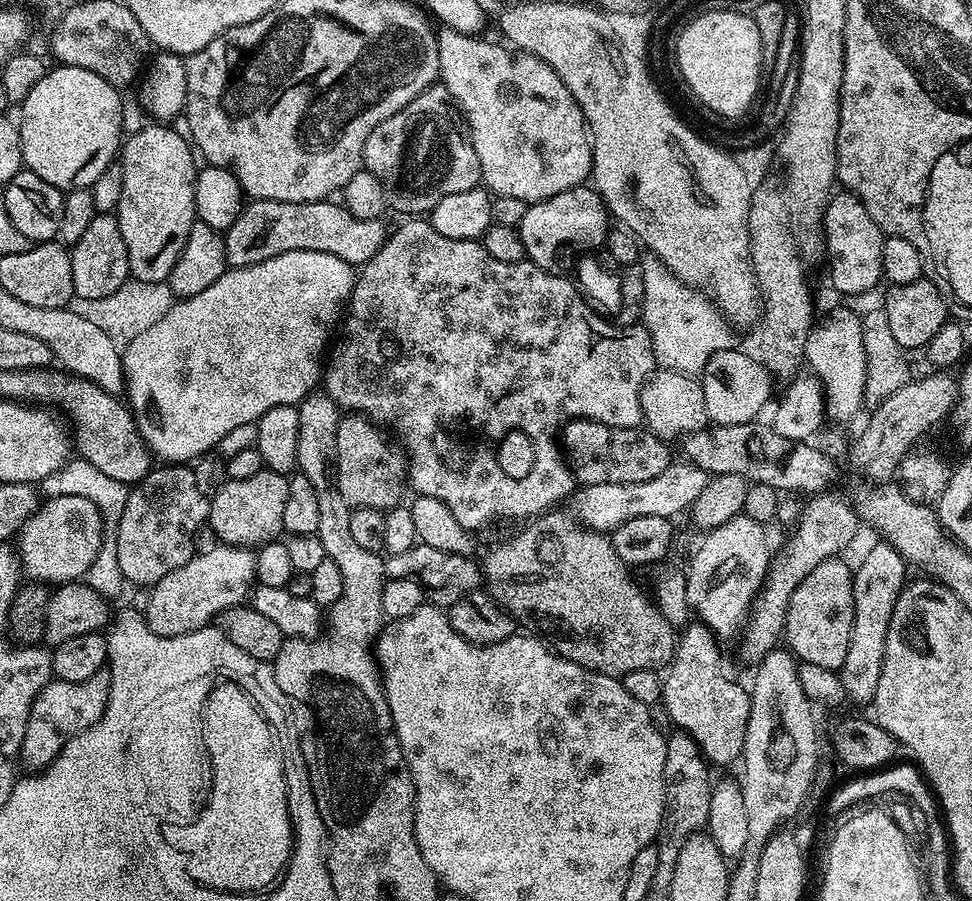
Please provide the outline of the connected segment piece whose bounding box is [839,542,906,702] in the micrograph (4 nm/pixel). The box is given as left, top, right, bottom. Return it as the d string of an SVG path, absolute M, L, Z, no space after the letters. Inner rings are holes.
M878 542L870 555L855 568L852 574L854 586L854 626L850 630L850 646L846 650L846 662L839 669L843 691L852 700L871 701L878 690L878 678L882 674L882 662L886 654L886 634L890 626L890 614L894 614L894 602L906 583L906 562L894 546Z

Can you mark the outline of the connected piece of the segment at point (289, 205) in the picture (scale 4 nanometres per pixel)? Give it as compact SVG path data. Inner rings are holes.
M331 199L314 202L252 200L245 203L240 217L223 233L226 258L229 268L245 268L290 250L318 250L322 254L334 254L334 258L342 258L347 264L363 266L388 241L390 228L384 223L383 219L354 218L343 203Z

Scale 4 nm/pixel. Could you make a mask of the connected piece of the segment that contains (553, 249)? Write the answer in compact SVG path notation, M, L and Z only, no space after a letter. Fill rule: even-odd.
M581 186L554 194L549 200L529 204L519 230L525 257L548 272L560 272L560 260L575 261L581 254L605 247L610 231L610 213L595 187Z

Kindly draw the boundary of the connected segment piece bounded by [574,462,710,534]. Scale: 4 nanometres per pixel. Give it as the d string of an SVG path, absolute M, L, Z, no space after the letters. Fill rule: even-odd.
M673 462L662 470L656 478L648 482L626 482L625 484L603 484L602 486L583 485L575 493L575 519L594 532L611 533L622 522L638 518L642 514L658 514L658 518L676 518L679 512L687 513L692 507L694 498L702 494L709 473L696 464ZM580 492L580 493L579 493Z

